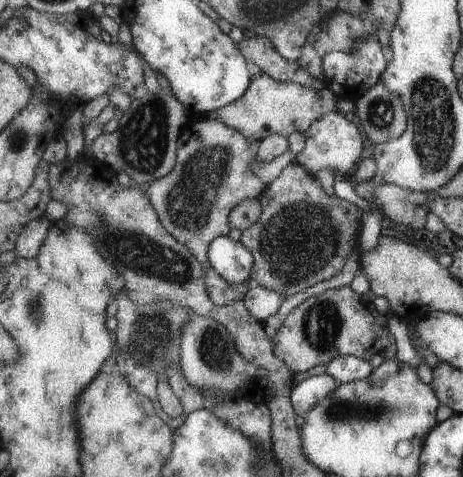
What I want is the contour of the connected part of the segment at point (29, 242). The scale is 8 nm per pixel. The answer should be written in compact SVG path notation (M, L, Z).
M48 218L26 222L23 233L20 235L17 255L25 259L36 258L40 255L45 242L48 240L54 223Z

